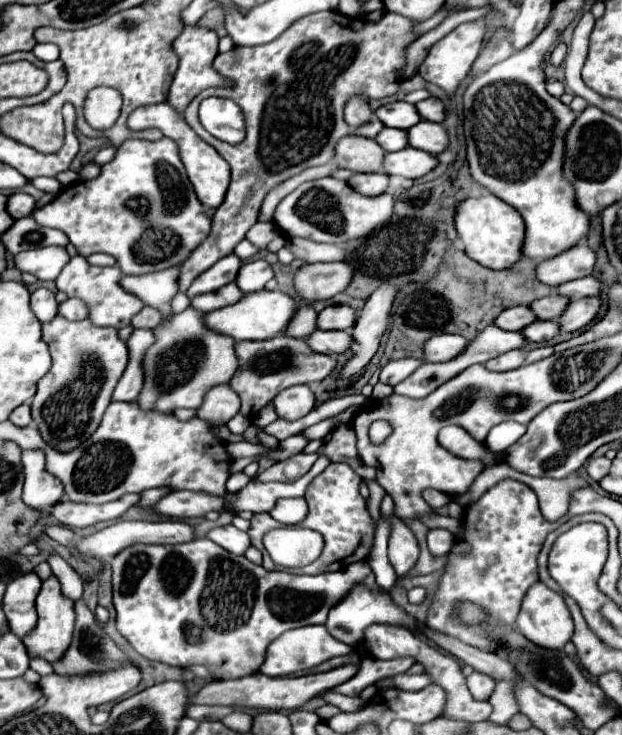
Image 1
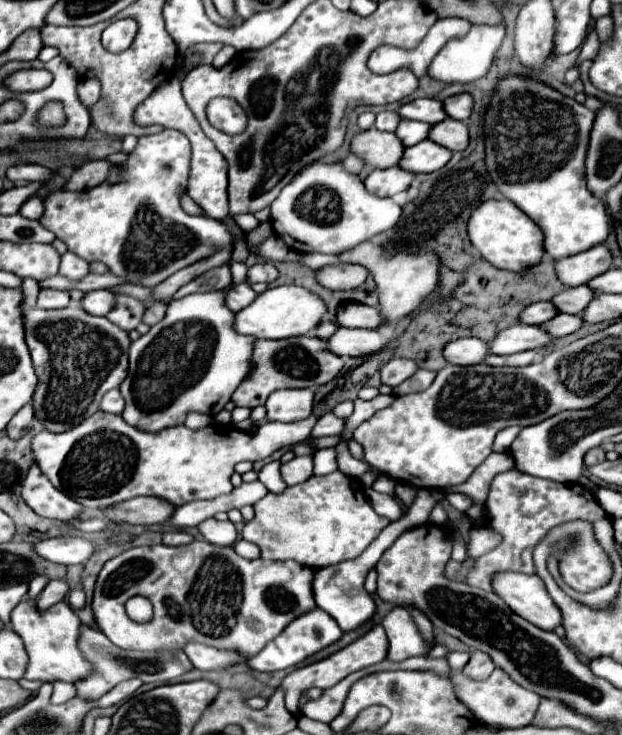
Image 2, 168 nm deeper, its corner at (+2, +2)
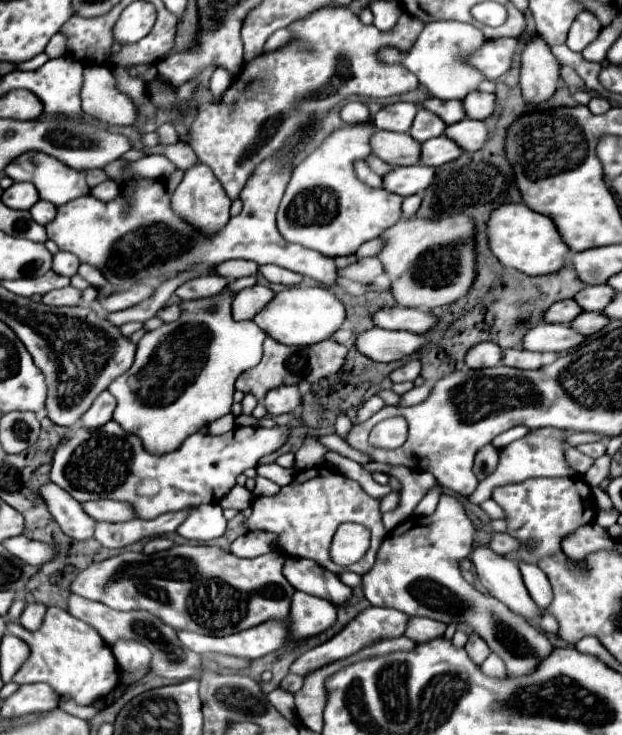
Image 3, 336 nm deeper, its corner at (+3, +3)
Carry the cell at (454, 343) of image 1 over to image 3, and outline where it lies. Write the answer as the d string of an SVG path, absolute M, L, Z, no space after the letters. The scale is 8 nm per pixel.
M482 342L482 344L476 344L472 350L468 350L466 364L474 370L498 366L498 364L502 364L502 354L504 354L504 350L500 346L496 346L494 342Z

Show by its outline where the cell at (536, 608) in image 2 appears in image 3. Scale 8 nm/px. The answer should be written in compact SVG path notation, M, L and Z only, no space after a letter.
M488 544L472 548L470 560L490 596L494 596L520 616L526 616L530 620L536 620L540 616L542 610L530 598L516 562L492 552Z

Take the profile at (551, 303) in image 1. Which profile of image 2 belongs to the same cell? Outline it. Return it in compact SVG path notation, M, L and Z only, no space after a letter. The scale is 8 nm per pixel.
M579 285L579 287L569 287L565 291L561 291L559 295L555 295L551 299L551 303L557 307L557 311L561 313L571 313L571 315L579 315L589 301L595 297L593 291L589 291L587 285Z

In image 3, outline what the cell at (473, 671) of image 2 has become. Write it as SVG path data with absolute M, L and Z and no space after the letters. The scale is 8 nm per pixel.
M476 632L468 634L468 642L466 642L464 648L466 648L468 656L472 658L472 662L476 662L476 664L482 664L488 658L488 654L490 654L488 644Z

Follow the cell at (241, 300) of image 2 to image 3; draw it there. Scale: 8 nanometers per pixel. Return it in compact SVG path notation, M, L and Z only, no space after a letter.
M260 284L238 292L232 302L234 320L254 320L256 314L260 314L266 308L266 304L274 298L274 294L274 290Z

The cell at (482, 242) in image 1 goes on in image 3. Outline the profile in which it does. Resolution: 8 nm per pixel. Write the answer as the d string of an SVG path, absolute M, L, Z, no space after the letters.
M522 202L512 206L500 206L500 210L492 212L492 218L488 222L488 240L492 252L506 268L520 270L528 276L558 272L566 264L566 256L570 252L552 218L530 210Z

